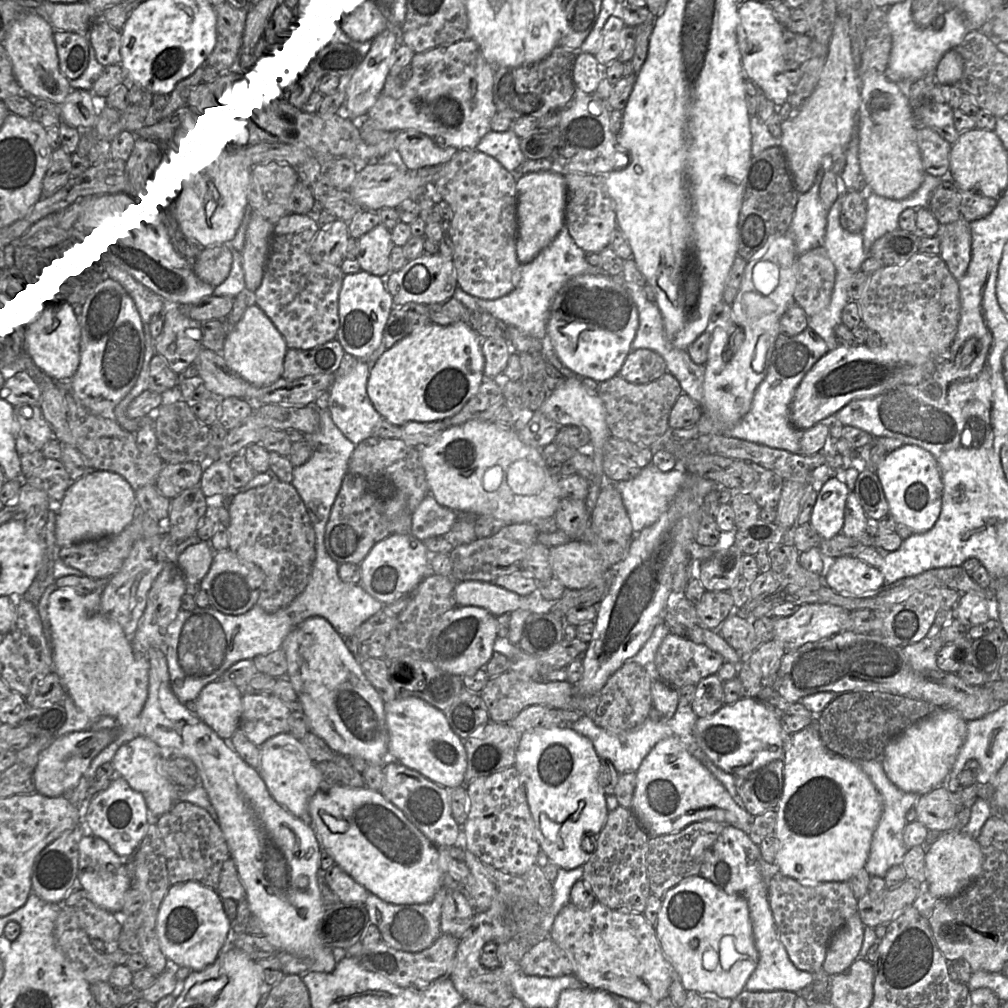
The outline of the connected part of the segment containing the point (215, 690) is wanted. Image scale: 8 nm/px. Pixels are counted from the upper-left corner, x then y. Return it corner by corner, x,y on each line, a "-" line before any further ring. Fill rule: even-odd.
217,679
207,684
193,701
196,715
220,738
229,740
239,728
242,697
238,687

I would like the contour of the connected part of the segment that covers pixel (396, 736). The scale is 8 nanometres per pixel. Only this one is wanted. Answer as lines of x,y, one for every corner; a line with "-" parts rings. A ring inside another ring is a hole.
414,696
397,697
385,703
385,719
389,760
419,772
448,790
463,786
467,769
464,742
453,732
444,712

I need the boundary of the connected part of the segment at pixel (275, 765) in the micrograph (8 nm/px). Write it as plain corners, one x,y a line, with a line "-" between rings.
289,733
277,734
260,747
259,773
271,796
294,816
310,825
308,810
312,796
322,788
322,777
302,742

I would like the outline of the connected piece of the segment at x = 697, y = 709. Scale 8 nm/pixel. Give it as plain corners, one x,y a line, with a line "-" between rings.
713,674
696,685
691,707
699,718
709,717
725,705
723,684
724,681

